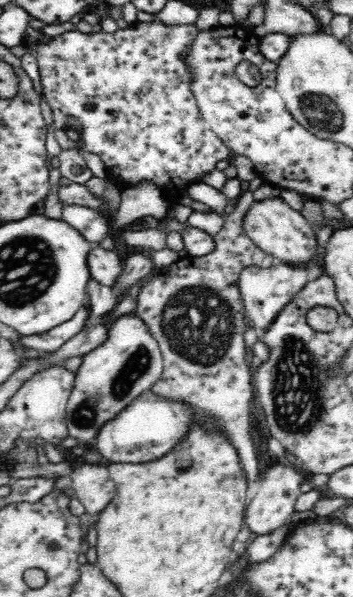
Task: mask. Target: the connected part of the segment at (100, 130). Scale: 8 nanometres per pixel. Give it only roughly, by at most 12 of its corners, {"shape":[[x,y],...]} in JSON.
{"shape":[[138,21],[26,46],[54,126],[120,186],[172,197],[232,152]]}

